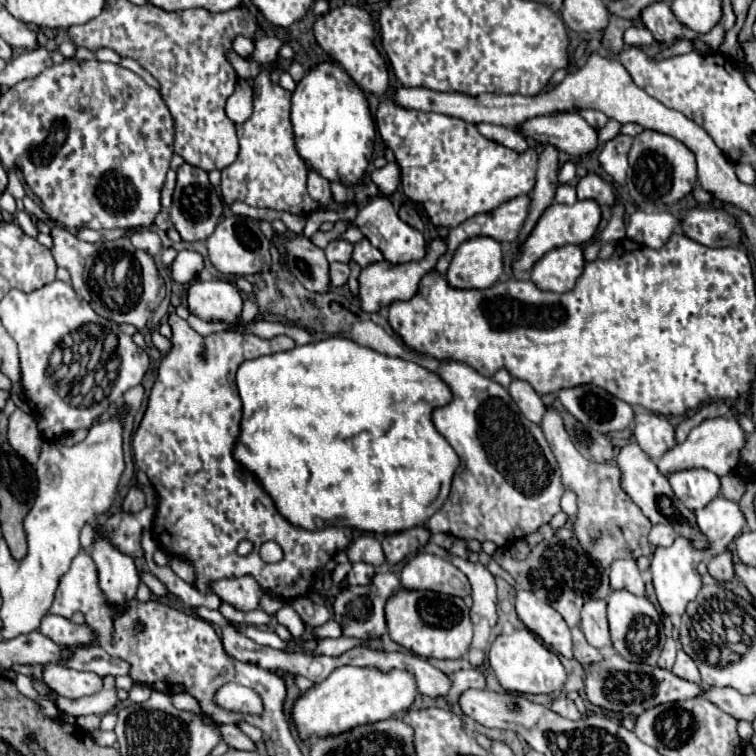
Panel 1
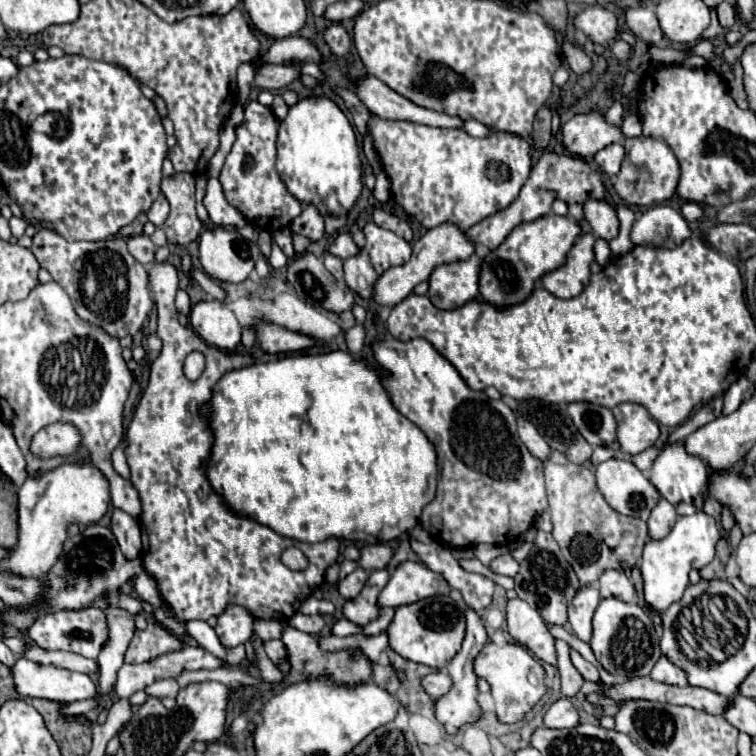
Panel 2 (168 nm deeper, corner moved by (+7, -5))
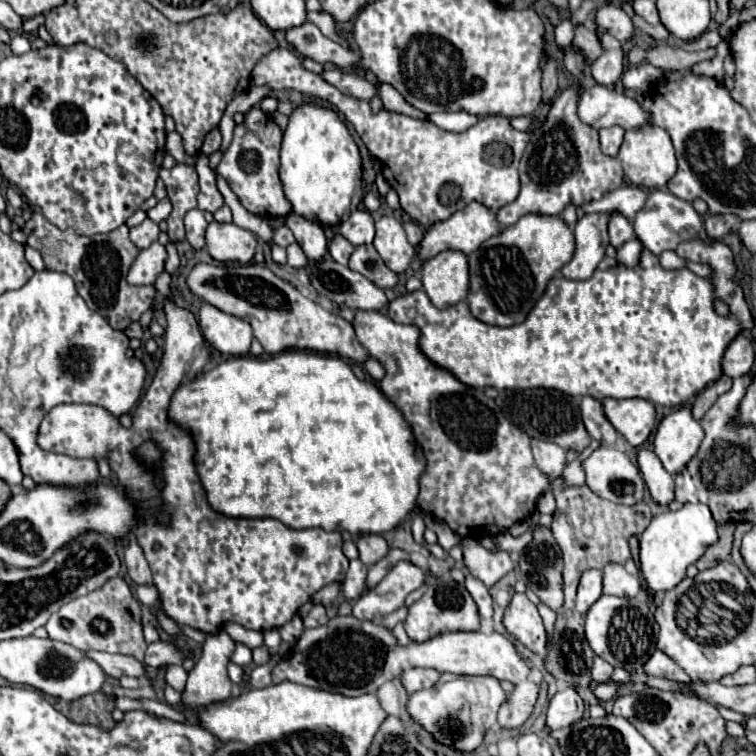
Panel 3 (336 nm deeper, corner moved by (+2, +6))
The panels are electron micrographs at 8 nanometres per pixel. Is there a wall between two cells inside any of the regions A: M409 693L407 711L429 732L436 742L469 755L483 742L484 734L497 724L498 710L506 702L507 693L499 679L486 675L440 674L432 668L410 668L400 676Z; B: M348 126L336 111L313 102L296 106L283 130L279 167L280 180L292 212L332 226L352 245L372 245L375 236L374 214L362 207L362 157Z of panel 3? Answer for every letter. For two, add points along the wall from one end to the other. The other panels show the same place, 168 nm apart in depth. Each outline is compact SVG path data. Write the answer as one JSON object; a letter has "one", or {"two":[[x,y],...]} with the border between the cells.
{"A":{"two":[[441,674],[432,686],[409,694]]},"B":{"two":[[361,207],[356,208],[335,227]]}}

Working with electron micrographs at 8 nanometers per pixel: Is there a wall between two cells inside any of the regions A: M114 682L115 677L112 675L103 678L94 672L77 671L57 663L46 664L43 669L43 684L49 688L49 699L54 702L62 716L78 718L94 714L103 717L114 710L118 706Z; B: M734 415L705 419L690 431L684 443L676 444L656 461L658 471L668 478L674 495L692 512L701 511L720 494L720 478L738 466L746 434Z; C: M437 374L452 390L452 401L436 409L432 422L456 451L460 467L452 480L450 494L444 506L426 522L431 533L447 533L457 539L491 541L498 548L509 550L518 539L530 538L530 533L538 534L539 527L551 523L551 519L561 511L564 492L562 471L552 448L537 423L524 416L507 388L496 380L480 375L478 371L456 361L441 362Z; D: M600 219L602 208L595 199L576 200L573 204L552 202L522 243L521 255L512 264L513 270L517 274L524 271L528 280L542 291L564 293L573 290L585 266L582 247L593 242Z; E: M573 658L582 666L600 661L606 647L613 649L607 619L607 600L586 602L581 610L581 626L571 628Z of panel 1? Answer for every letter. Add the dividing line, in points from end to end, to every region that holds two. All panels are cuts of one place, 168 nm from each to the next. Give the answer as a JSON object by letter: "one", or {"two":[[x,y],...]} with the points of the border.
{"A":{"two":[[103,678],[104,685],[101,690],[77,698],[68,698],[52,689],[49,690]]},"B":{"two":[[666,477],[677,470],[704,468],[711,470],[719,478]]},"C":"one","D":{"two":[[581,247],[570,243],[551,248],[528,270],[527,274]]},"E":{"two":[[581,626],[580,630],[585,638],[602,652]]}}

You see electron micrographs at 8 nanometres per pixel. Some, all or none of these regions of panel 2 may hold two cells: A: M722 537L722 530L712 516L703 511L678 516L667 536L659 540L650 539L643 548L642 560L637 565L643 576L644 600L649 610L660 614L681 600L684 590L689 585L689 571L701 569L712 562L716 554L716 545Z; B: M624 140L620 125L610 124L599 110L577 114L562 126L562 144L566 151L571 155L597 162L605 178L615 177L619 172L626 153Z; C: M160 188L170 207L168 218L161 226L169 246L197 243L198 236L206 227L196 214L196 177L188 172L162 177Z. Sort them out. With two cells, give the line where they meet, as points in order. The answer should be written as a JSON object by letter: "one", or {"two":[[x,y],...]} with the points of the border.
{"A":"one","B":{"two":[[622,143],[615,141],[605,145],[591,159]]},"C":"one"}

